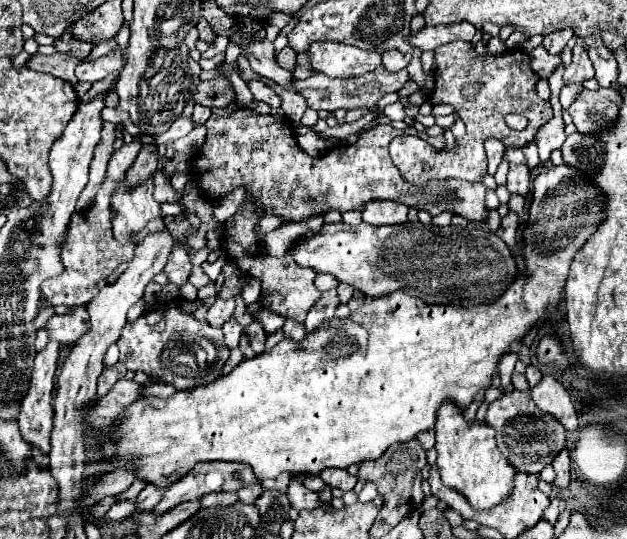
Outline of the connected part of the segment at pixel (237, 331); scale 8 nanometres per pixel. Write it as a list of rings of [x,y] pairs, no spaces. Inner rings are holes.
[[[229,317],[223,325],[223,331],[225,331],[225,343],[229,349],[235,349],[239,345],[239,337],[243,333],[243,327],[237,323],[235,317]]]

